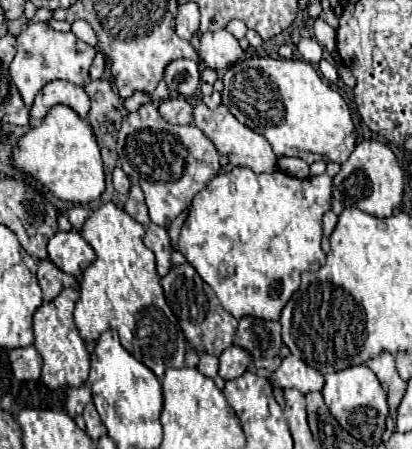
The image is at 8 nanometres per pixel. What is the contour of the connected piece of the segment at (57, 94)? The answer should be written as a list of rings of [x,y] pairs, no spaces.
[[[50,81],[36,95],[36,101],[30,109],[32,121],[44,119],[46,113],[58,103],[64,103],[64,105],[72,107],[82,119],[86,119],[88,109],[90,109],[90,99],[88,99],[88,93],[84,91],[84,87],[74,85],[70,81]]]

